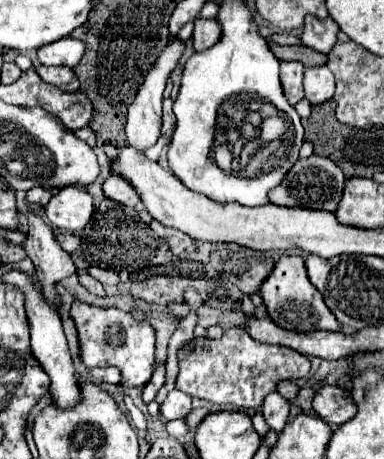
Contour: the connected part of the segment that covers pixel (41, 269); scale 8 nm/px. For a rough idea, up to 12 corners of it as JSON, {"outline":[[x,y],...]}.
{"outline":[[30,214],[22,248],[36,266],[44,298],[58,308],[54,284],[72,276],[72,256],[52,228]]}

